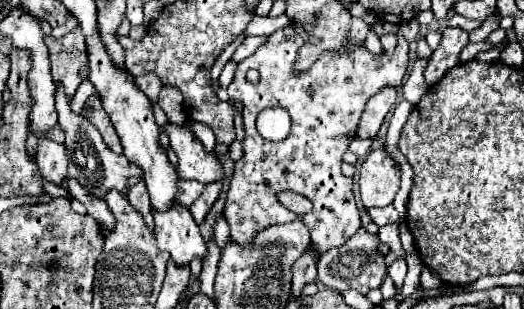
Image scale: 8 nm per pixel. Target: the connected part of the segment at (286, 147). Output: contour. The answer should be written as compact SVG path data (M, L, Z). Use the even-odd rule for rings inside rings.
M293 23L291 29L279 29L279 31L271 33L267 37L267 41L251 57L247 57L245 61L241 61L237 65L235 79L227 87L229 97L233 101L243 103L243 123L245 123L243 157L235 163L235 171L233 171L233 177L231 177L231 187L229 187L227 203L225 203L225 217L231 225L231 239L237 241L239 245L249 245L255 231L259 231L263 227L301 219L307 225L307 229L311 231L313 245L323 253L331 247L343 245L361 227L359 211L357 211L355 199L353 199L353 179L343 177L343 173L341 173L341 161L343 159L341 157L347 151L347 145L351 143L351 139L357 137L357 125L359 125L359 119L363 115L363 109L365 109L365 103L369 101L369 97L373 97L385 85L399 87L403 83L403 77L407 73L409 41L397 31L395 51L393 53L383 51L381 55L375 55L365 45L353 47L351 37L347 35L345 43L339 49L323 51L323 55L313 63L311 69L297 73L295 71L295 57L299 53L299 47L303 47L309 41L309 37L311 35L299 23ZM249 69L259 71L259 81L257 83L247 81L245 73ZM267 107L283 107L291 113L291 133L285 141L279 141L279 143L259 141L259 133L255 129L255 117L259 115L259 111L263 111ZM281 191L295 191L295 193L305 195L313 203L313 211L303 215L303 217L293 215L277 199L277 195Z

